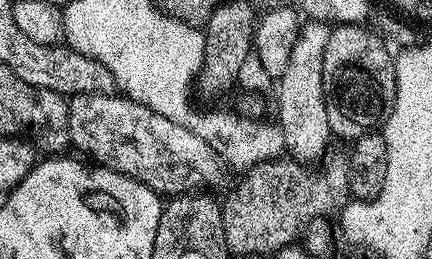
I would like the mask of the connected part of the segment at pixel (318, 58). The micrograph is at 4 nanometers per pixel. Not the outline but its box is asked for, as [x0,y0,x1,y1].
[276,19,334,162]

